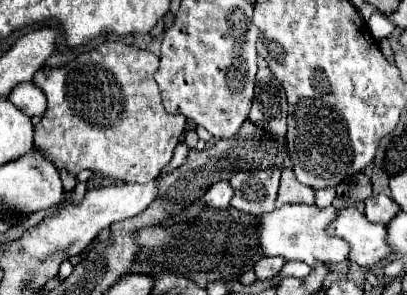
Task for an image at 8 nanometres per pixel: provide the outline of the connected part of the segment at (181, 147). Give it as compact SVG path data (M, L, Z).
M180 142L176 146L176 149L174 150L174 155L173 155L172 160L170 161L170 163L167 166L165 166L161 170L160 173L161 174L169 173L169 172L173 171L174 169L178 168L179 166L181 166L182 163L184 163L184 161L186 160L188 151L189 151L189 148L183 142Z

